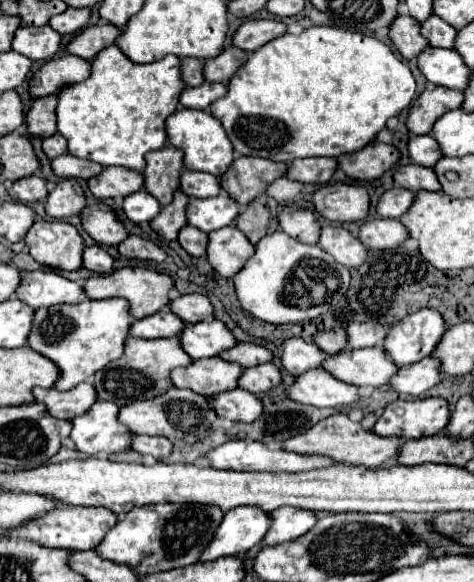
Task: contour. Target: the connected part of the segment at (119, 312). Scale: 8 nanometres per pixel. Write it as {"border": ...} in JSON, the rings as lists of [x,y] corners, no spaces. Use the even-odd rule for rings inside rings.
{"border":[[[87,298],[77,304],[57,304],[35,310],[27,346],[49,358],[59,368],[59,380],[55,382],[55,388],[71,390],[109,362],[121,358],[129,324],[129,302],[123,298]]]}

